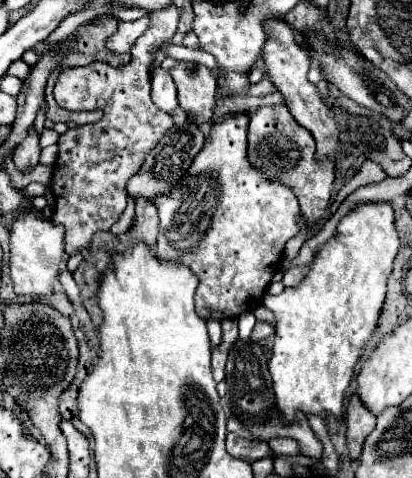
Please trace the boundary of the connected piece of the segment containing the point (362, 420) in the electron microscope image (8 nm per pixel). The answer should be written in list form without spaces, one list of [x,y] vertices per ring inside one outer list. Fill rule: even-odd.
[[[357,394],[349,398],[347,406],[347,448],[351,460],[357,460],[363,448],[363,438],[375,428],[375,416],[363,406]]]

